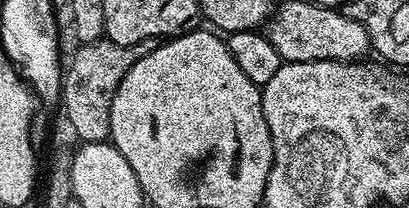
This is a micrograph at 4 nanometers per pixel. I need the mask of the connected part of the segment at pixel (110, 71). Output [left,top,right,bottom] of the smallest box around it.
[62,37,157,142]

